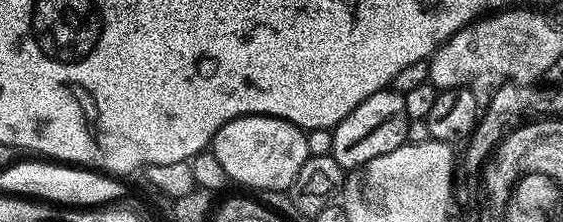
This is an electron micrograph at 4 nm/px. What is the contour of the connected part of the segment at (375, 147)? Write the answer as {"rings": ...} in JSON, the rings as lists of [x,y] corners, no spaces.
{"rings":[[[388,88],[369,96],[345,120],[341,120],[333,127],[333,148],[331,157],[341,164],[344,172],[358,170],[367,166],[369,160],[377,160],[377,156],[385,156],[385,152],[393,152],[407,142],[407,123],[409,119],[405,112],[403,95],[394,88]]]}

